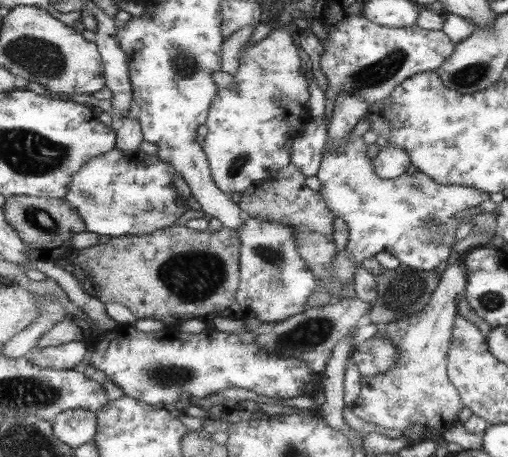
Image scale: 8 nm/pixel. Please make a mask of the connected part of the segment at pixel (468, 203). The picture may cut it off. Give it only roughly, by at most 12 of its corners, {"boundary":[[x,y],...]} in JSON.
{"boundary":[[362,136],[325,148],[318,179],[348,224],[335,286],[364,259],[443,269],[488,192],[418,171],[377,174]]}

